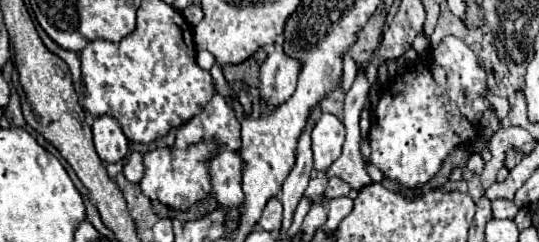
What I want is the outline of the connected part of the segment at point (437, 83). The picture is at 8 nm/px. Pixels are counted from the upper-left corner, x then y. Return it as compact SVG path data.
M445 38L439 48L433 48L433 58L429 64L419 62L413 70L401 70L397 80L383 92L377 108L371 114L371 162L387 178L401 182L403 186L415 188L425 184L433 174L437 174L441 162L455 146L467 144L477 136L481 114L489 106L489 102L481 98L481 92L485 90L485 72L481 70L475 54L459 38Z

